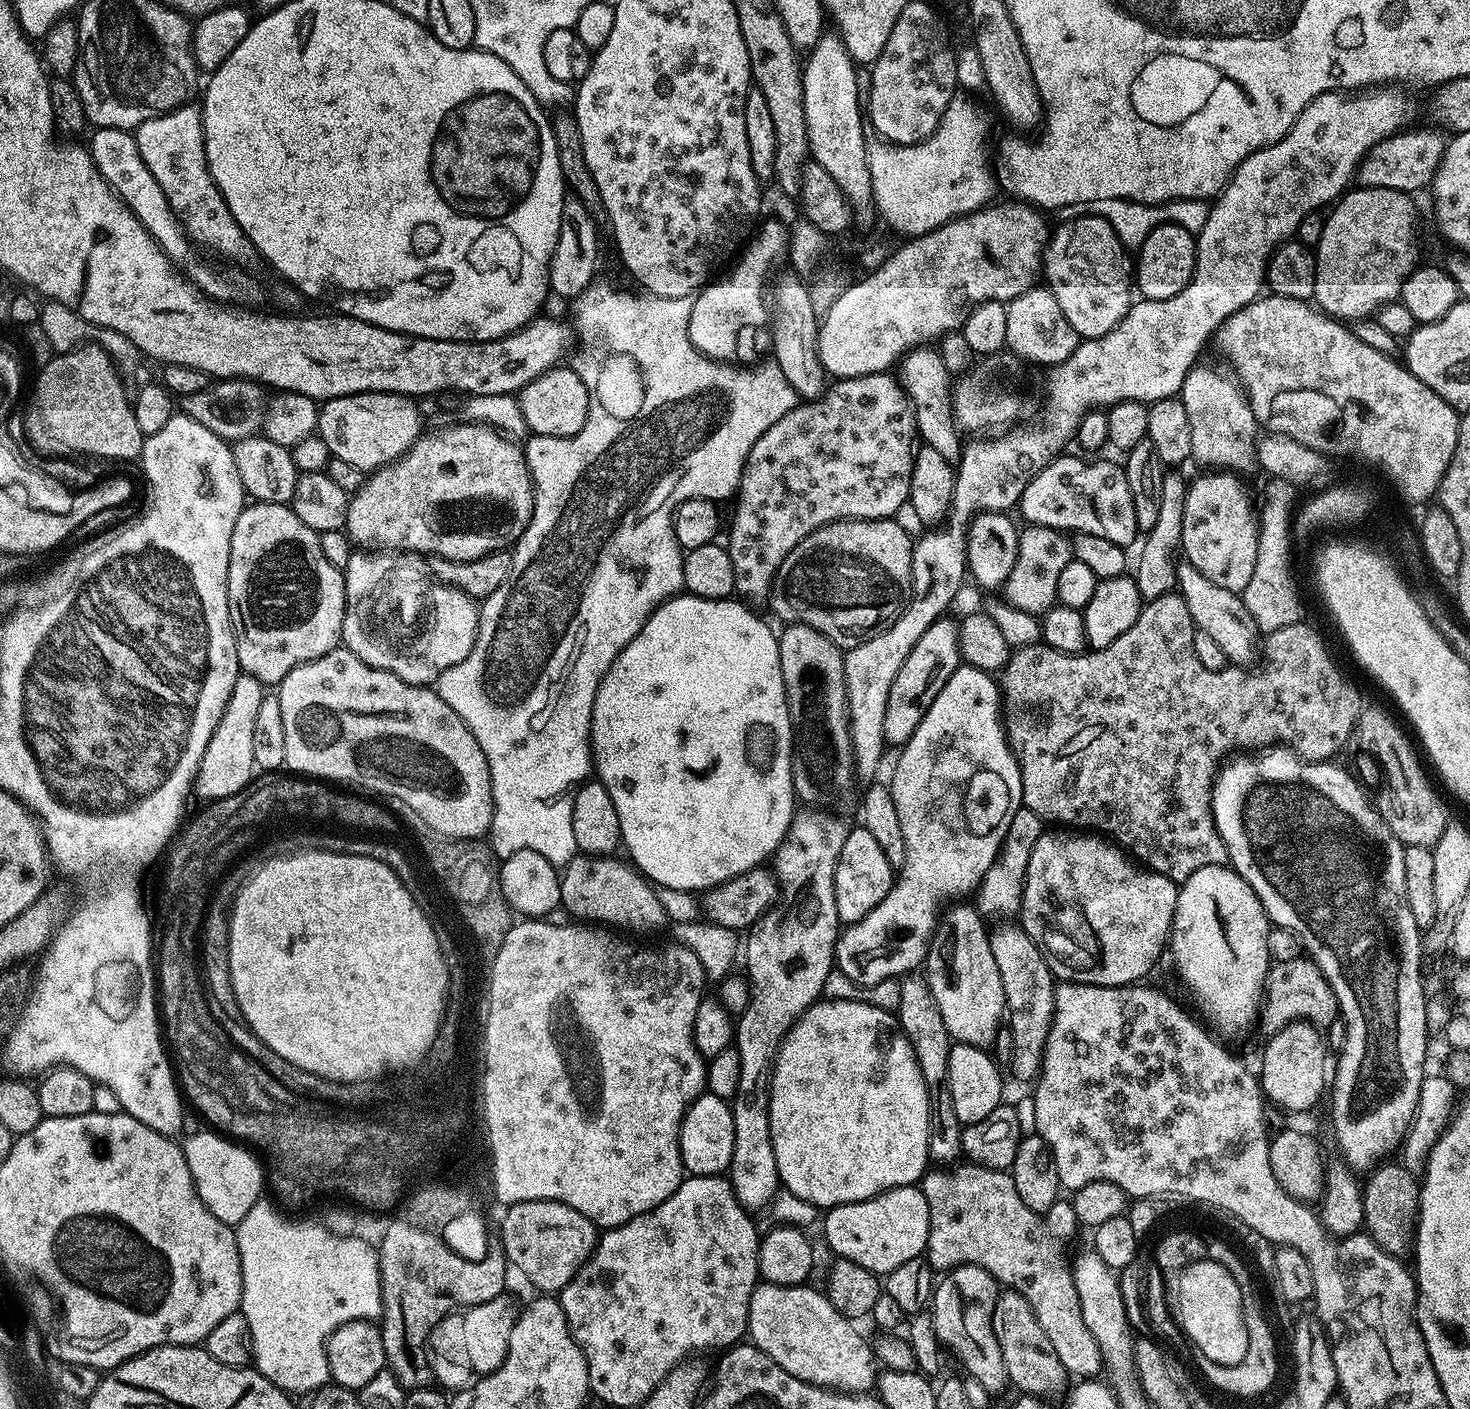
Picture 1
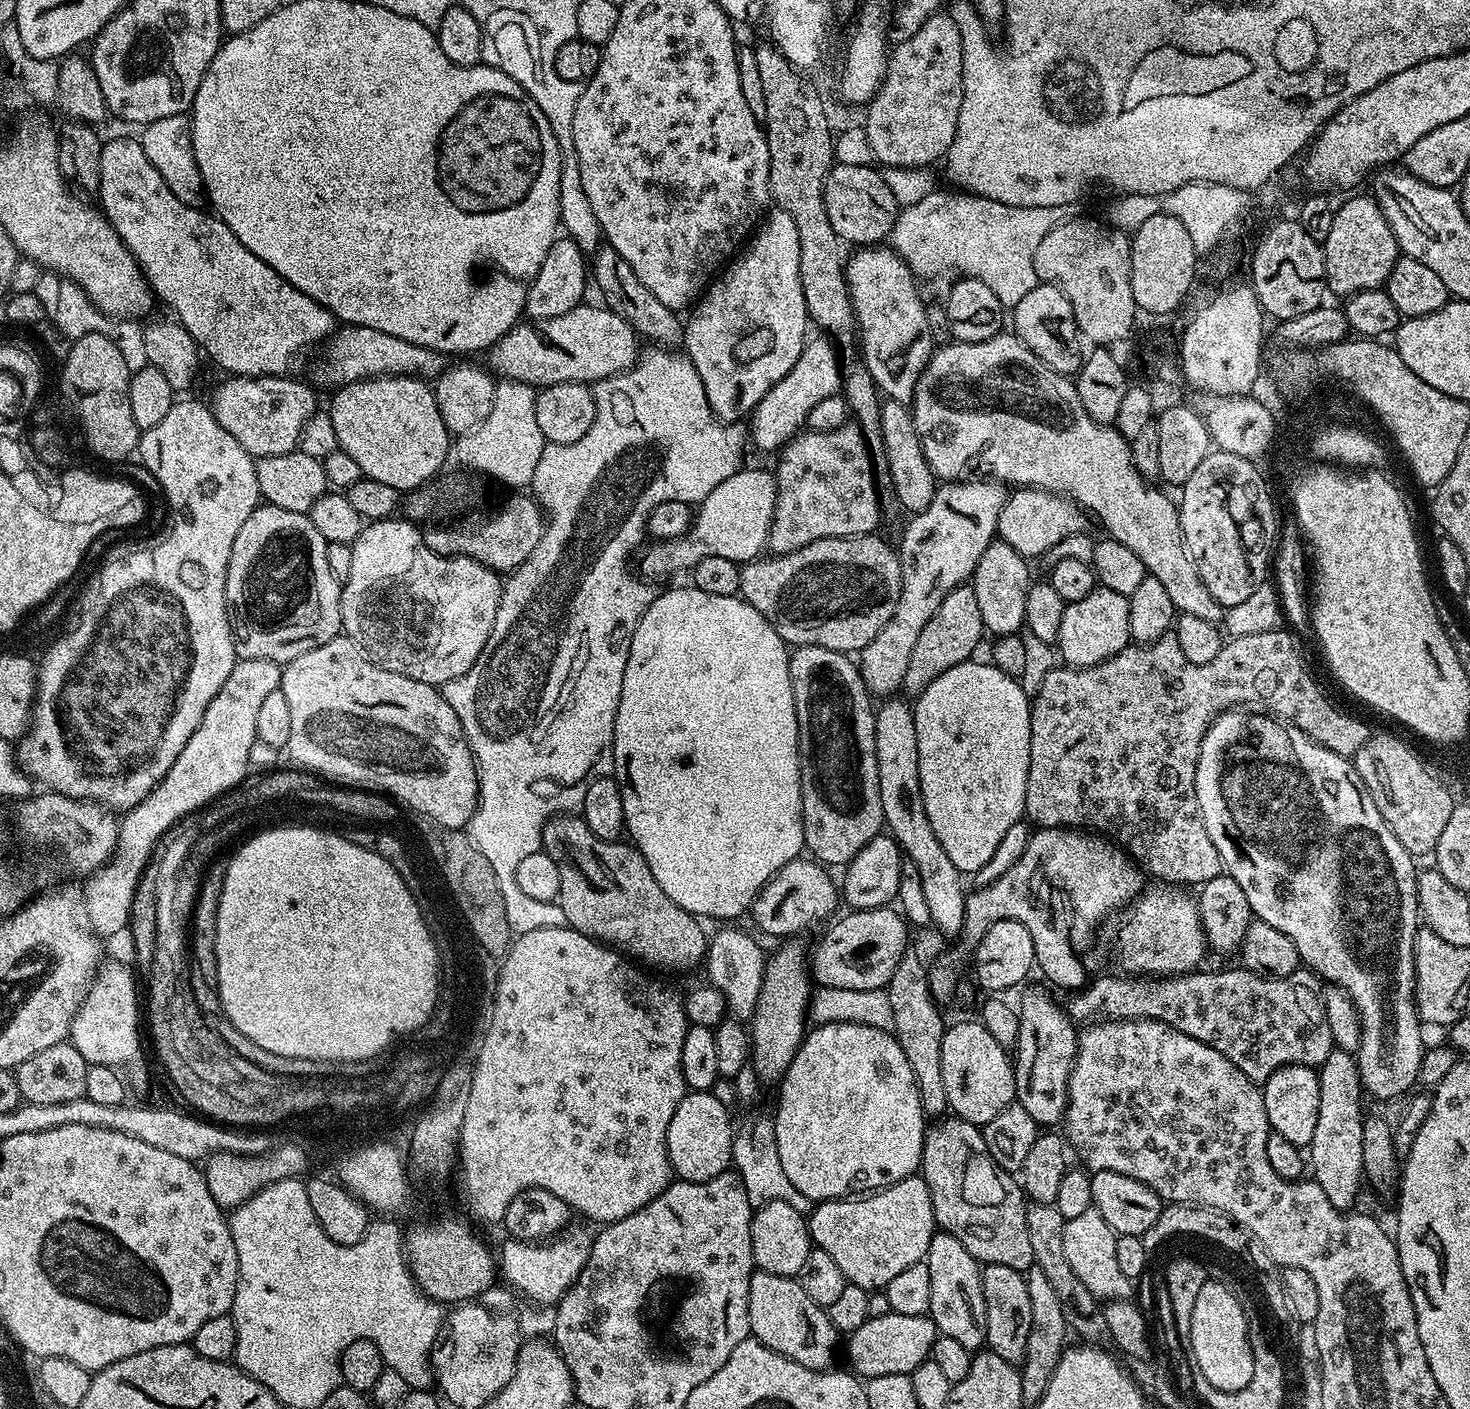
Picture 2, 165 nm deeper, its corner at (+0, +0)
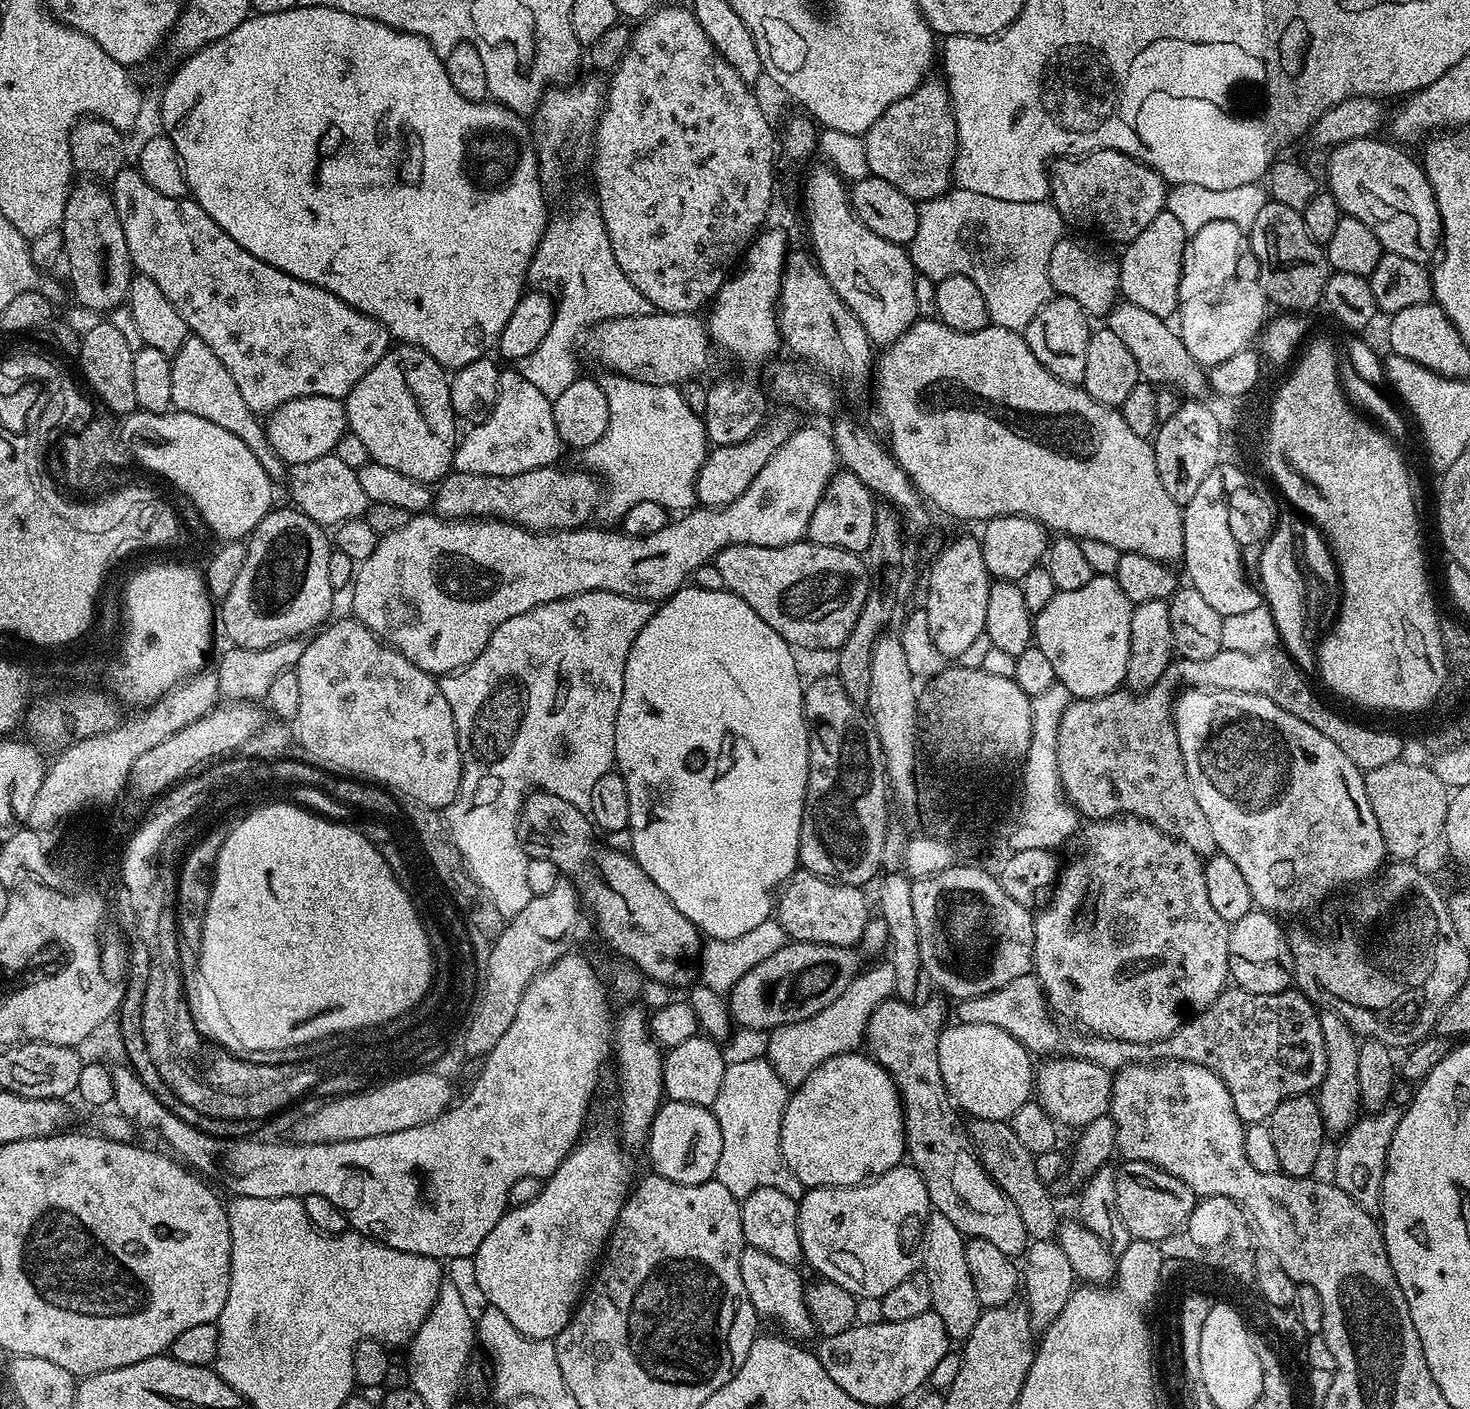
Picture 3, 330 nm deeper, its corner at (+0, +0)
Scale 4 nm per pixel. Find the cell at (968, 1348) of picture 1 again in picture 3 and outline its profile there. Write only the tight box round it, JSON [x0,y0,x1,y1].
[922,1211,982,1342]

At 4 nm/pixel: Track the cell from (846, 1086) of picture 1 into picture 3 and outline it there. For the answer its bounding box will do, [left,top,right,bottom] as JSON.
[780,1050,905,1188]

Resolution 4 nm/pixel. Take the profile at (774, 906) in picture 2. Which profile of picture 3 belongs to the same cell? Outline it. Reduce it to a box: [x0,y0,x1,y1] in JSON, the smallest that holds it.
[774,870,870,948]

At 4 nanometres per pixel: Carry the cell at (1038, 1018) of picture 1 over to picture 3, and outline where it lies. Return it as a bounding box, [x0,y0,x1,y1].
[1034,1055,1112,1130]

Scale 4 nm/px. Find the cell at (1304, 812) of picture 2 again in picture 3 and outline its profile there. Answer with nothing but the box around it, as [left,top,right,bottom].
[1174,686,1386,918]

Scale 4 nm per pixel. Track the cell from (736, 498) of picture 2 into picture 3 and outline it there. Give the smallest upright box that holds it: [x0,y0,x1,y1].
[350,427,838,678]

